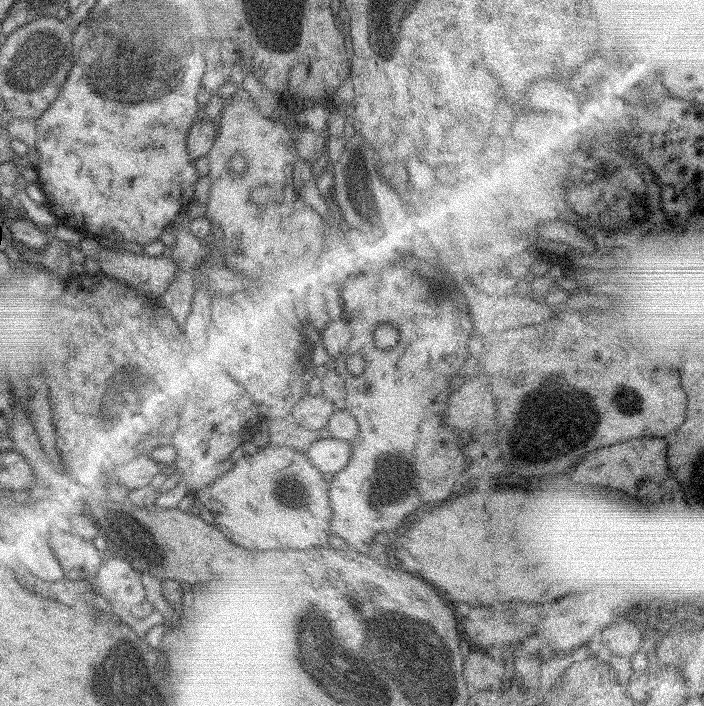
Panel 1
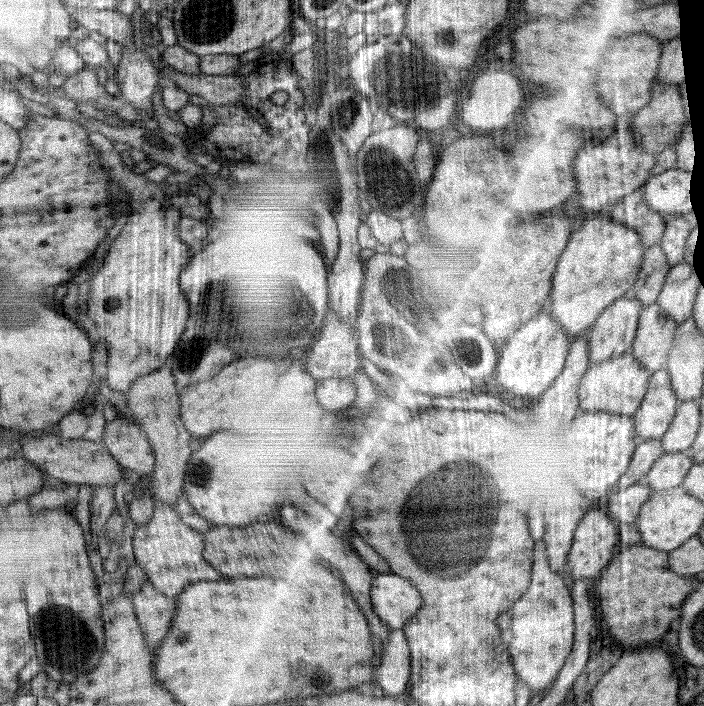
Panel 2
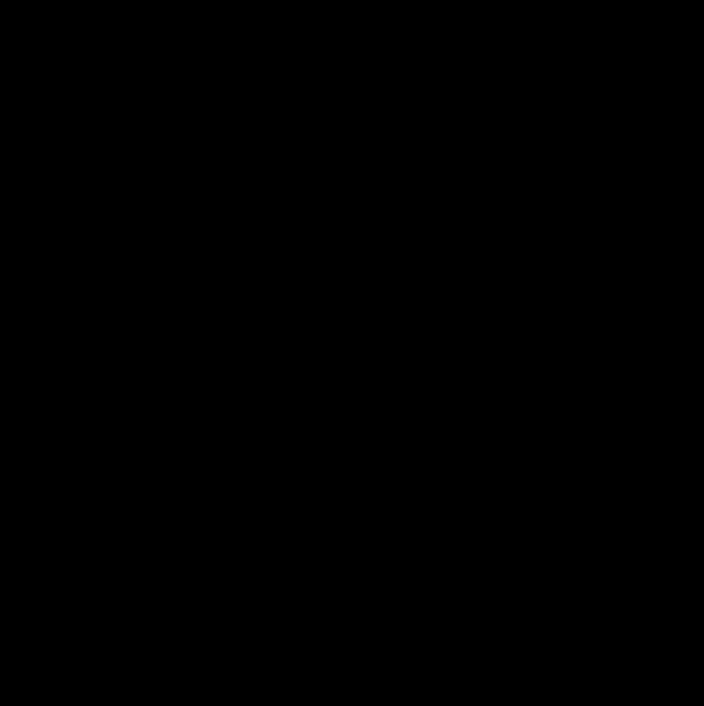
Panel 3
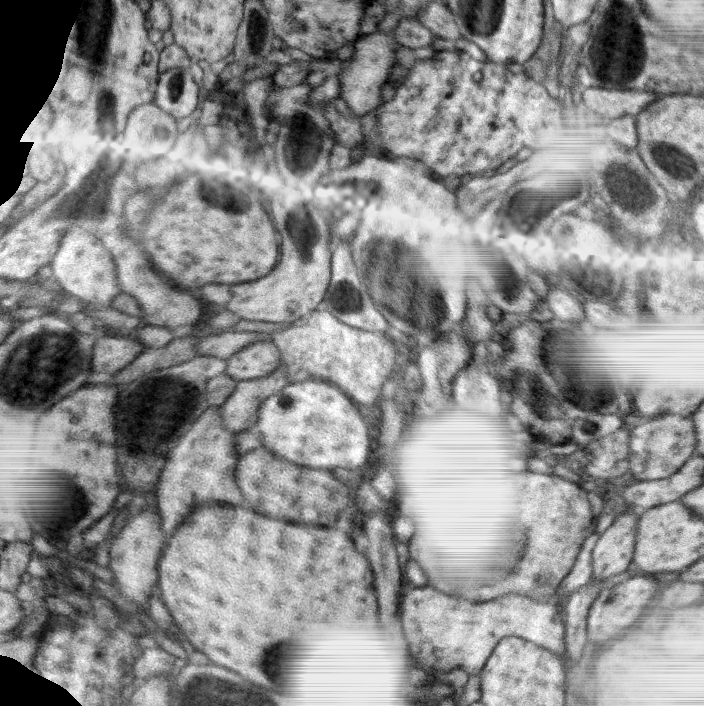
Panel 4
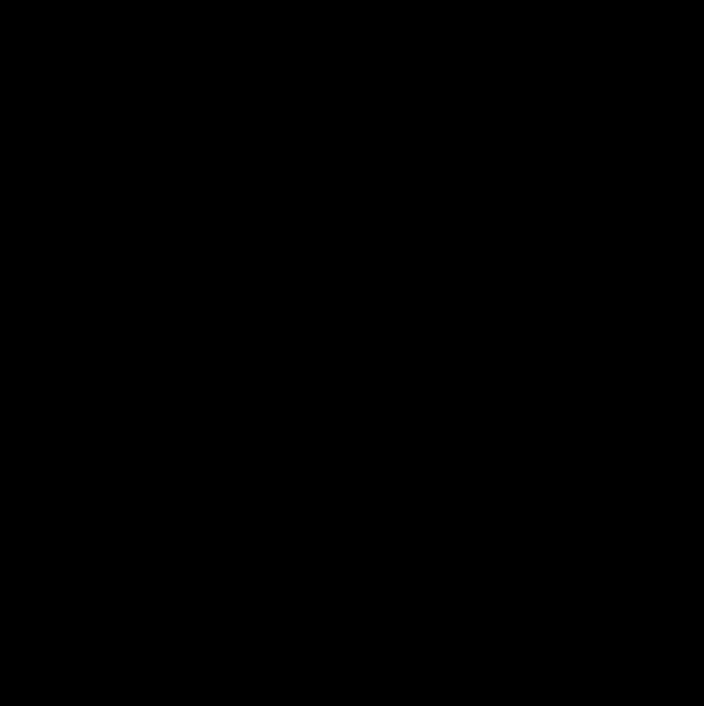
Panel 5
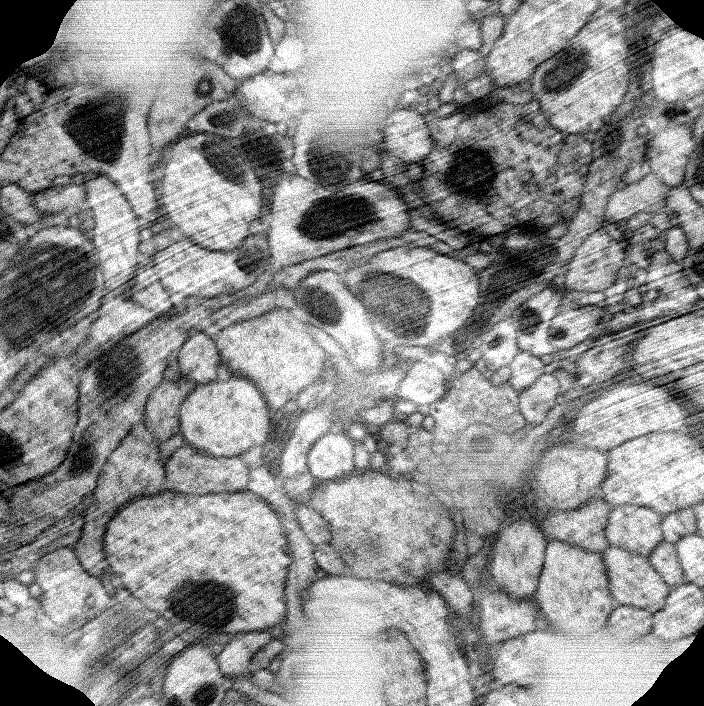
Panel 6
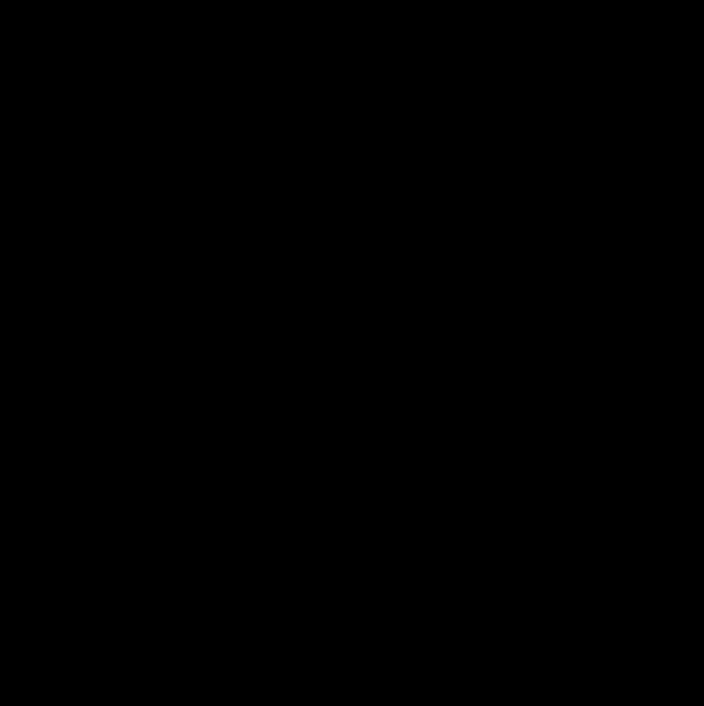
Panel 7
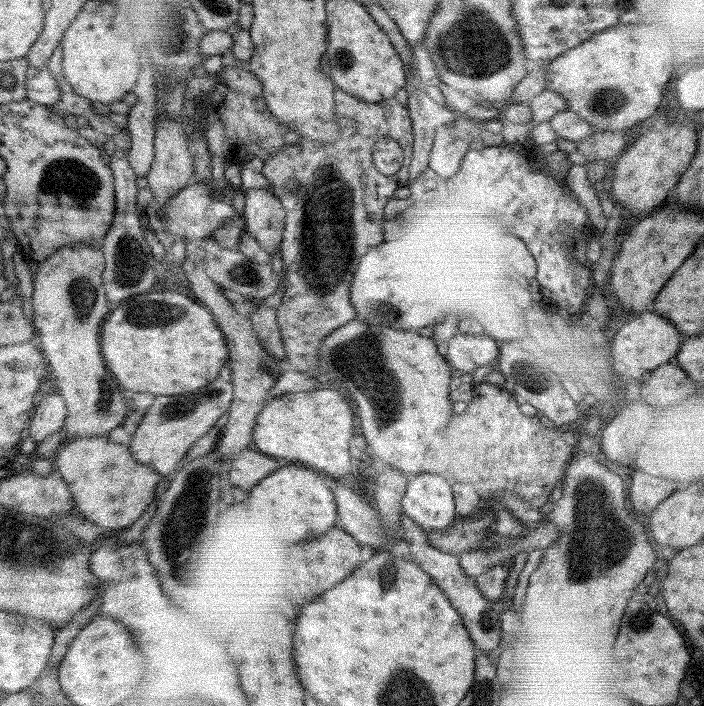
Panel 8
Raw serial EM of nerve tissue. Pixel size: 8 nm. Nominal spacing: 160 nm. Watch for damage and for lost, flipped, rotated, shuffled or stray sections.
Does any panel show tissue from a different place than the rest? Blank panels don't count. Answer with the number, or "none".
1

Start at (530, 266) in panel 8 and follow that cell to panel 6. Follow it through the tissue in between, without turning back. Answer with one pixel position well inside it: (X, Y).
(572, 325)

